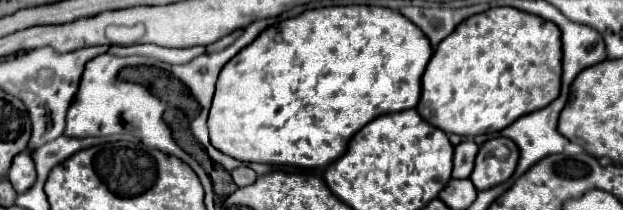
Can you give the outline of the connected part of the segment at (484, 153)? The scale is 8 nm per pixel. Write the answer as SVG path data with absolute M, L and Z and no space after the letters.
M492 137L480 147L470 179L478 189L490 189L504 183L514 173L518 159L520 151L514 141L506 137Z

